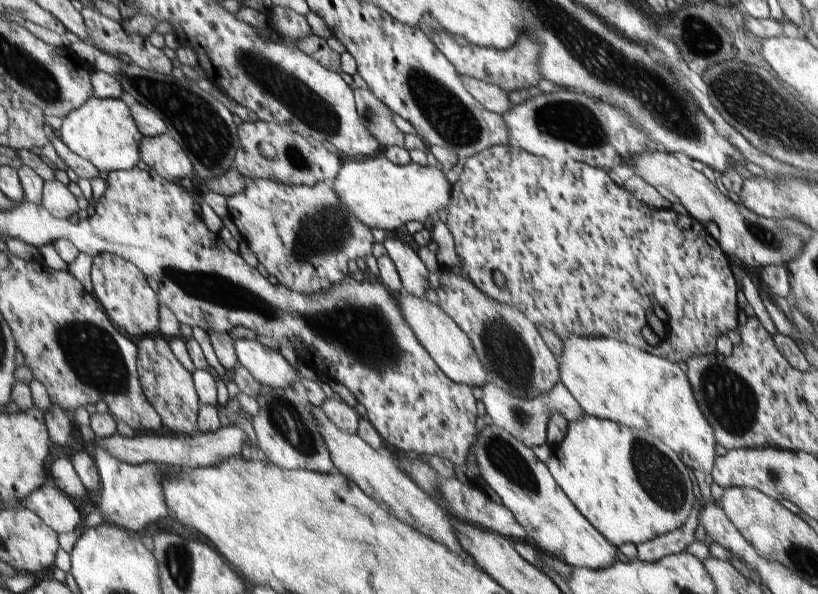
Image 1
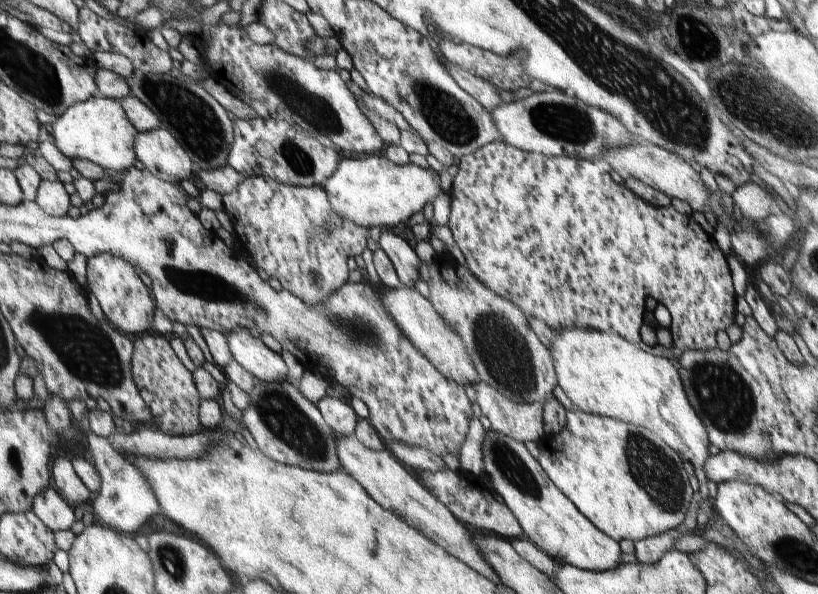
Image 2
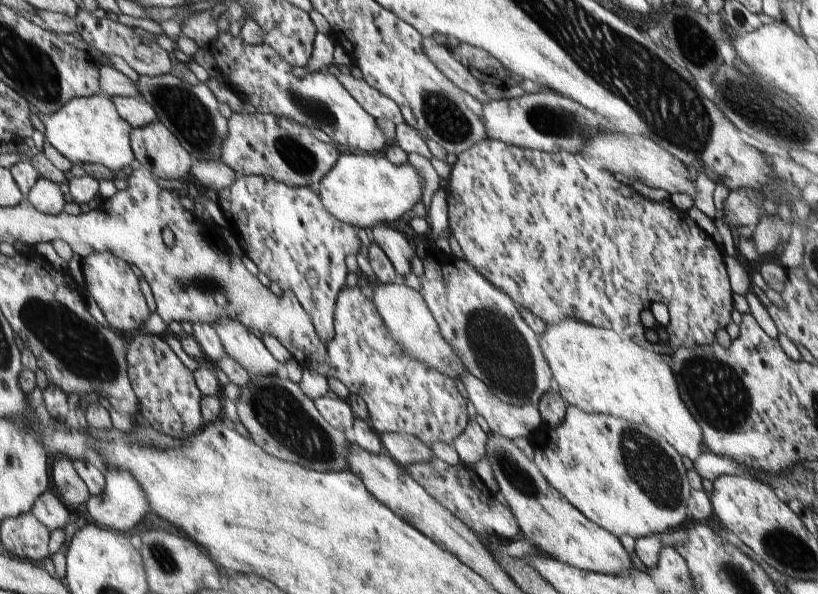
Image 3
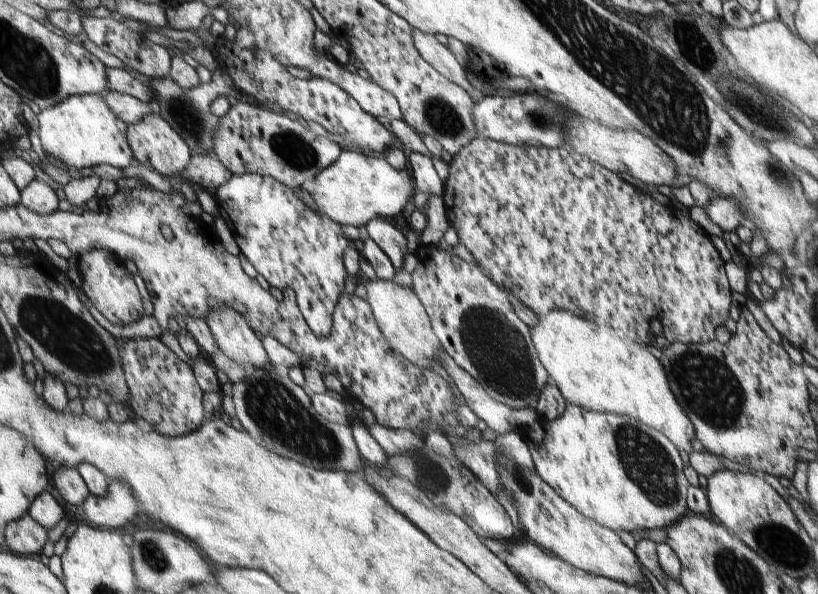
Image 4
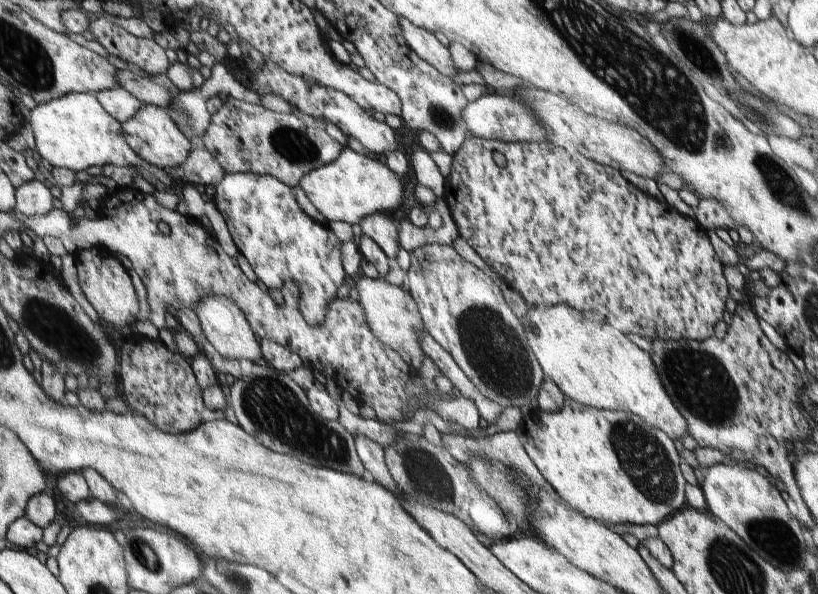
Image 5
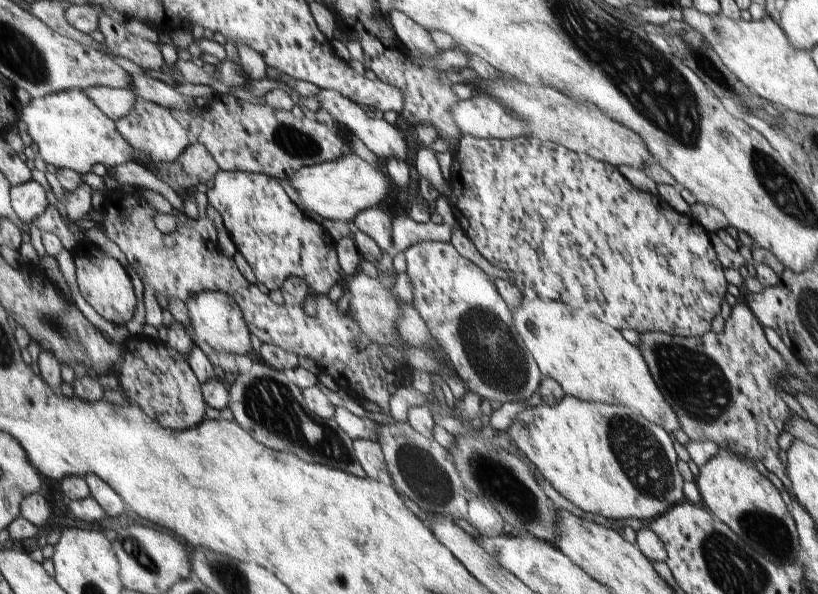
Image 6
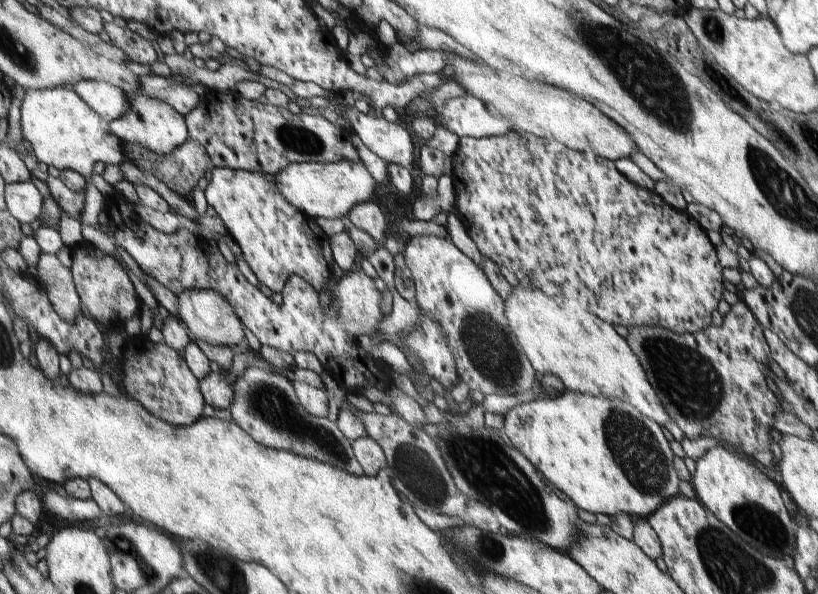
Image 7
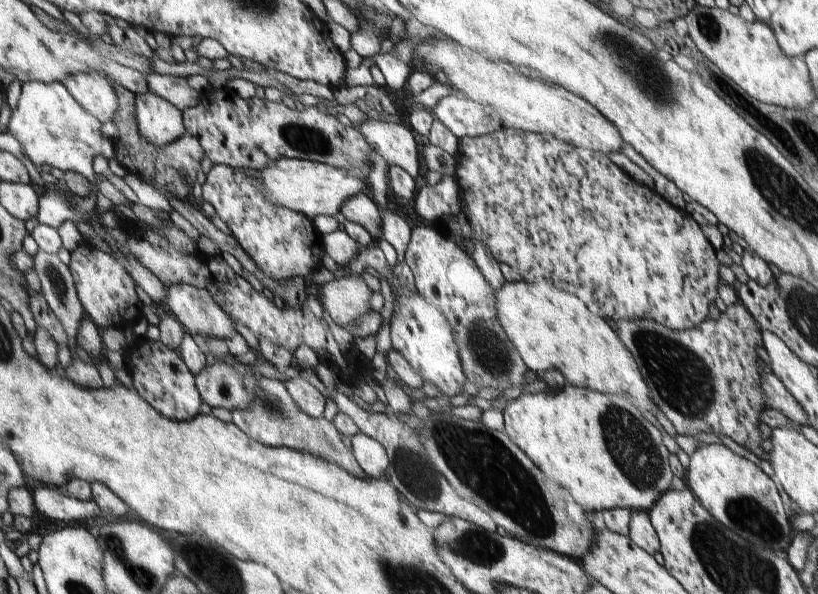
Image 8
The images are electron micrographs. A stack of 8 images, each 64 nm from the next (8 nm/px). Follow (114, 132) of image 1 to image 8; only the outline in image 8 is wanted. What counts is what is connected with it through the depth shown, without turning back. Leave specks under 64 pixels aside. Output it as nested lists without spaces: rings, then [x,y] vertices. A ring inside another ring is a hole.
[[[23,82],[17,104],[1,134],[11,134],[21,144],[25,158],[29,158],[33,166],[41,168],[45,164],[63,172],[77,172],[93,182],[91,158],[95,154],[103,154],[107,160],[115,156],[111,140],[99,134],[99,126],[101,122],[81,108],[61,82]]]

